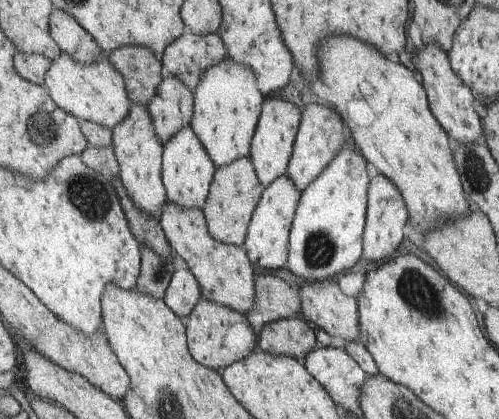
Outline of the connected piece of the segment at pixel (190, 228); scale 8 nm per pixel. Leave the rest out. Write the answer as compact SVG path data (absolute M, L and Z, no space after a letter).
M167 200L159 219L173 250L186 261L188 268L197 277L203 297L245 314L254 307L258 269L245 246L219 242L210 233L202 208L187 208Z

